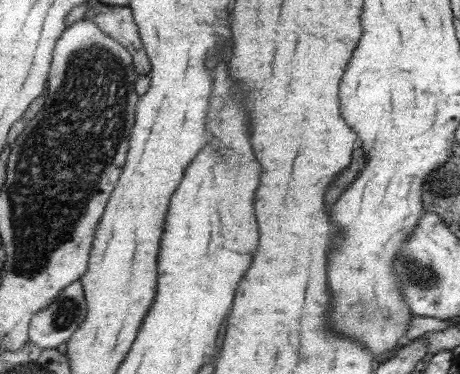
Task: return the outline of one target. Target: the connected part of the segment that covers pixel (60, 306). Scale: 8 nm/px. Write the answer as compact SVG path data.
M80 281L66 286L52 304L36 312L29 324L29 340L42 348L56 348L71 338L87 312L85 292Z

